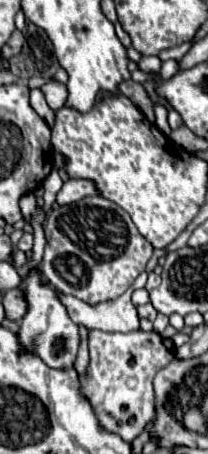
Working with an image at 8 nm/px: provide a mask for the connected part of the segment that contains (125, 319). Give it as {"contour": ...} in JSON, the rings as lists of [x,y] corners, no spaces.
{"contour":[[[144,271],[122,297],[94,307],[72,295],[60,295],[60,299],[68,307],[68,313],[76,325],[84,325],[86,329],[100,329],[106,333],[130,333],[140,329],[138,311],[132,305],[132,293],[138,288],[144,288],[147,279],[148,273]]]}

